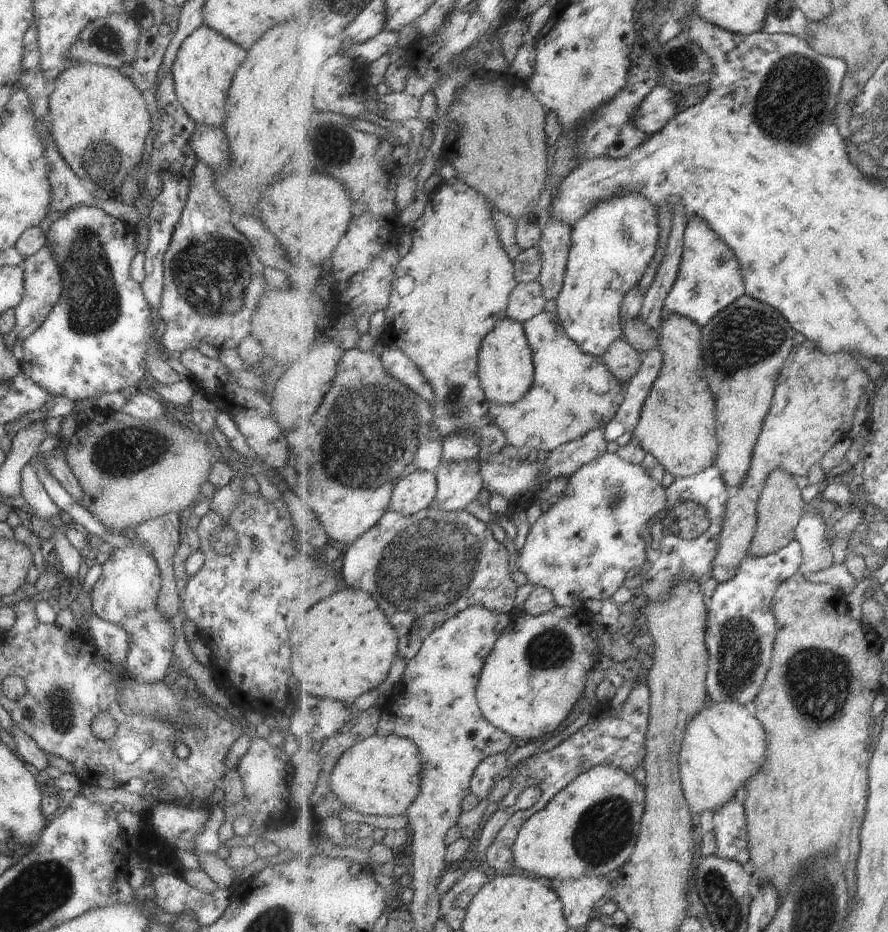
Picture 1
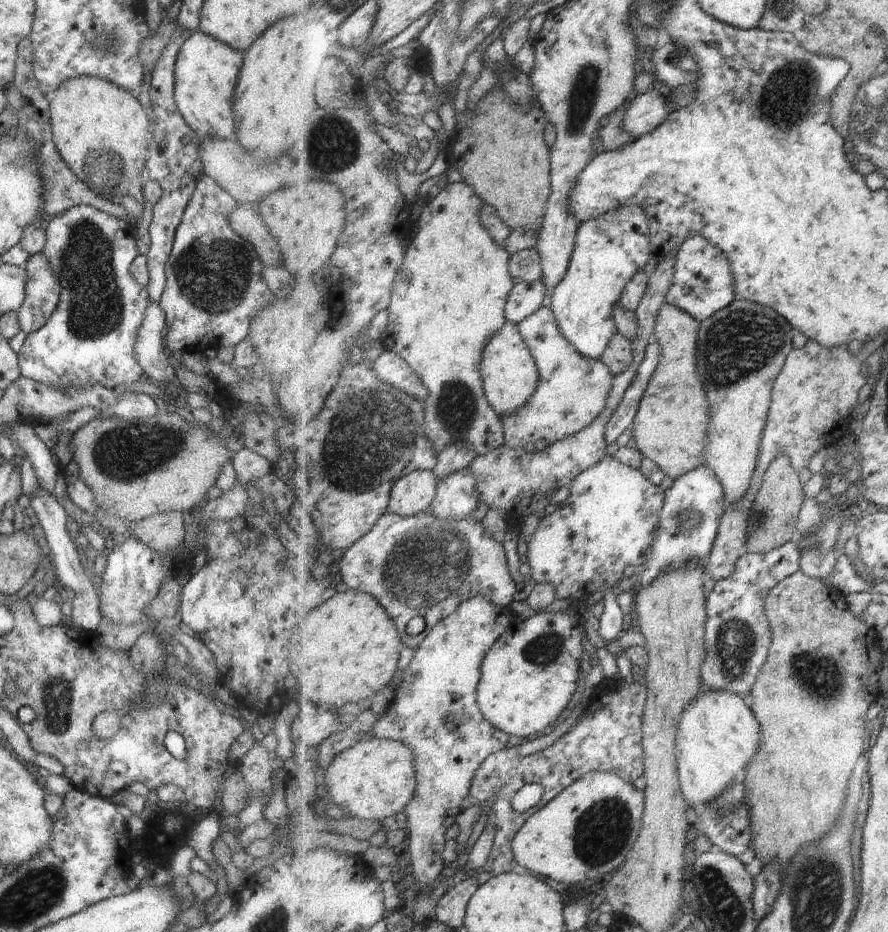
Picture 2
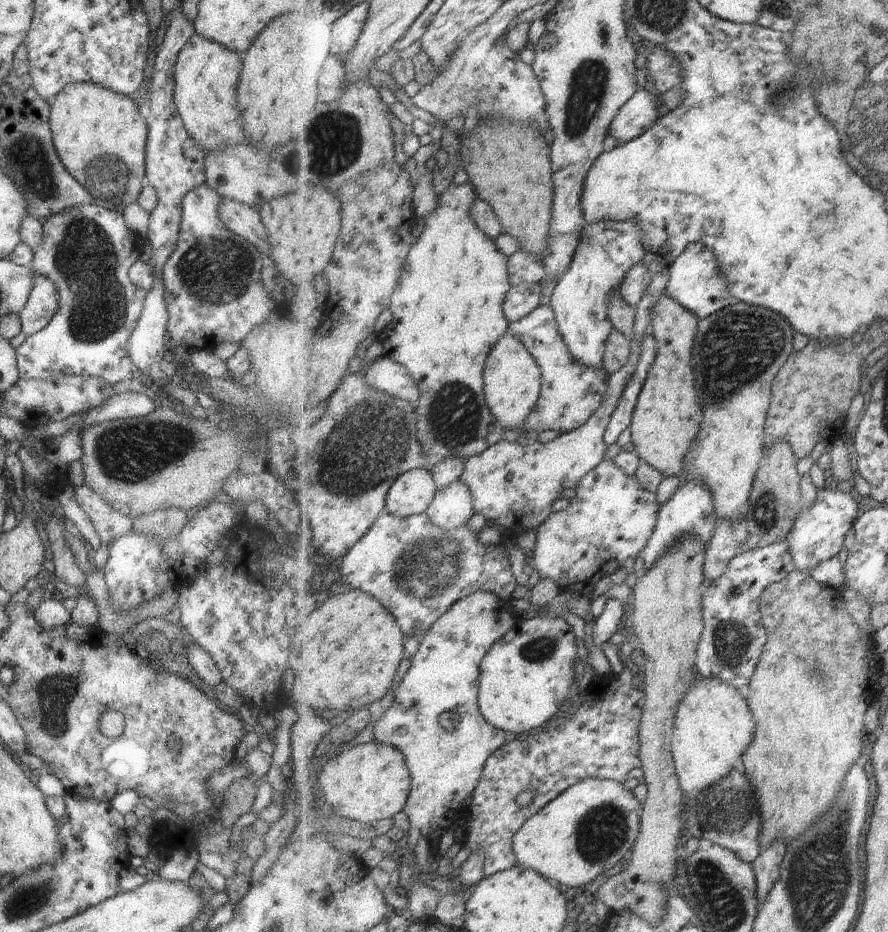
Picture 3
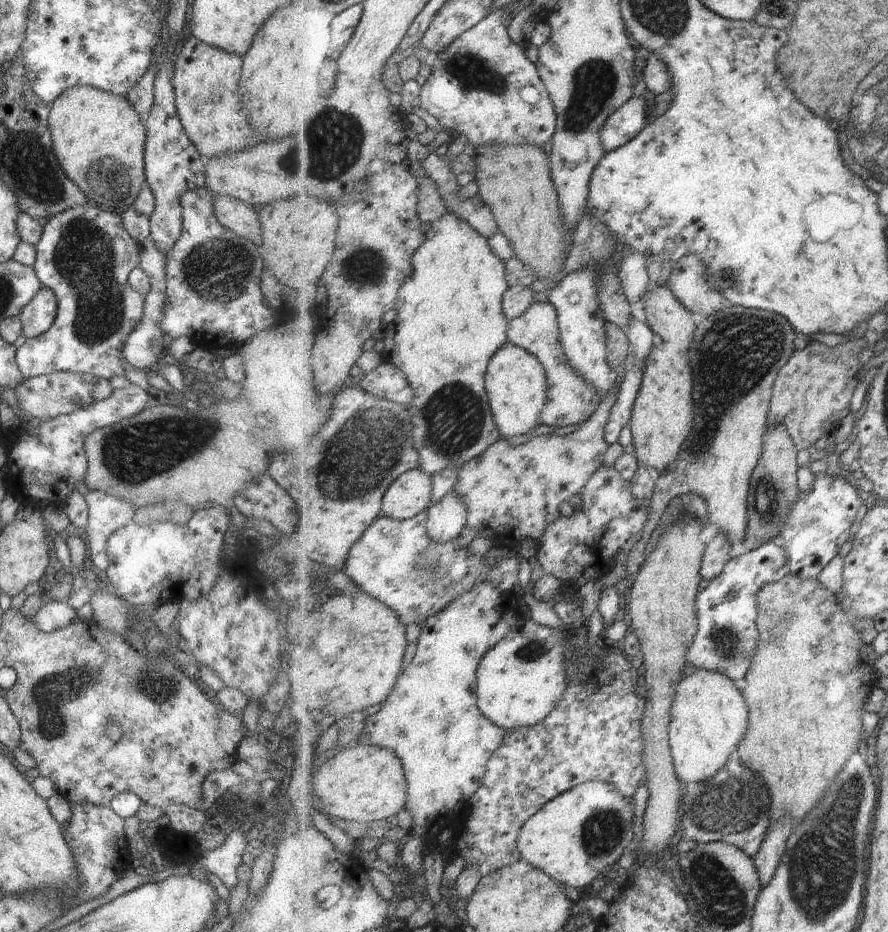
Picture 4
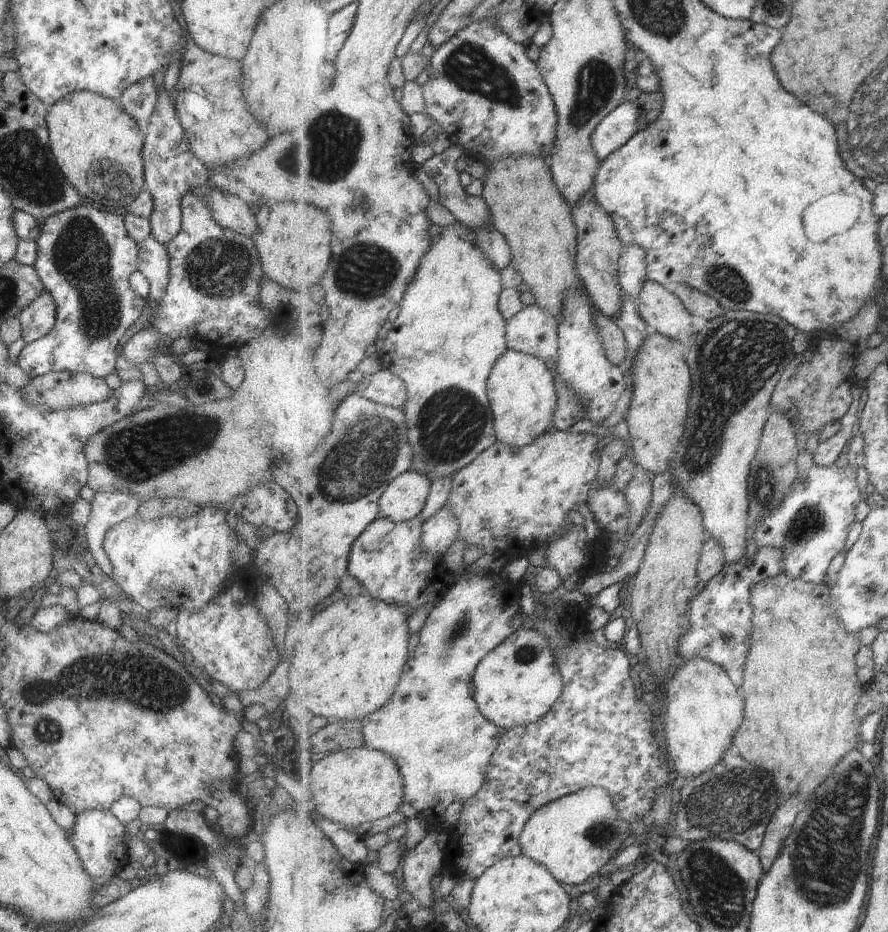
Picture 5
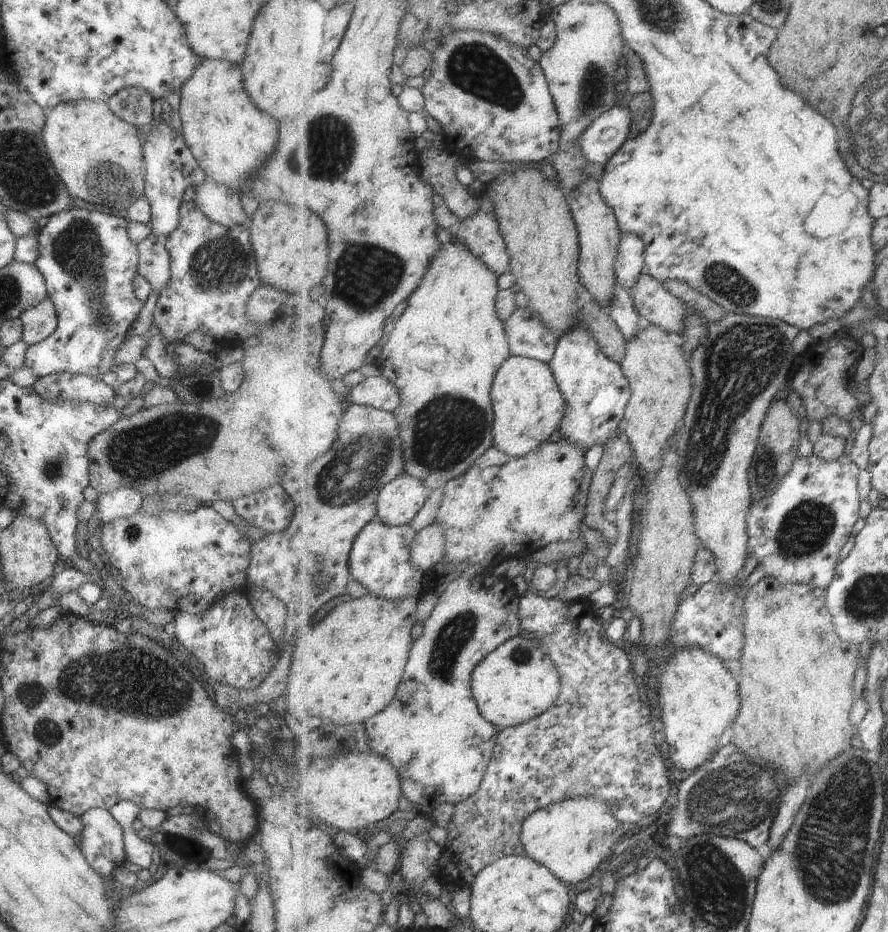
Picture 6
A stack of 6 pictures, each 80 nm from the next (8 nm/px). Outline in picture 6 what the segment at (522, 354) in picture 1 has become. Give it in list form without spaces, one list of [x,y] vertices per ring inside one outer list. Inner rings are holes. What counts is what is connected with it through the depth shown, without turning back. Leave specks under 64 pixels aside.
[[[513,355],[497,372],[492,398],[496,413],[494,445],[516,458],[523,458],[529,452],[535,452],[544,442],[549,442],[551,434],[555,430],[560,431],[568,407],[550,364]]]

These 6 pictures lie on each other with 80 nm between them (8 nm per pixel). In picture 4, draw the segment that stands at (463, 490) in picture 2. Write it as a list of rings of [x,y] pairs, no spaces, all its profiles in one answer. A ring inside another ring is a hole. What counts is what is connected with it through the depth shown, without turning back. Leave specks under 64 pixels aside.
[[[455,491],[447,494],[443,500],[432,504],[427,511],[429,536],[437,544],[445,544],[461,536],[467,527],[467,506],[461,502],[461,496]]]

